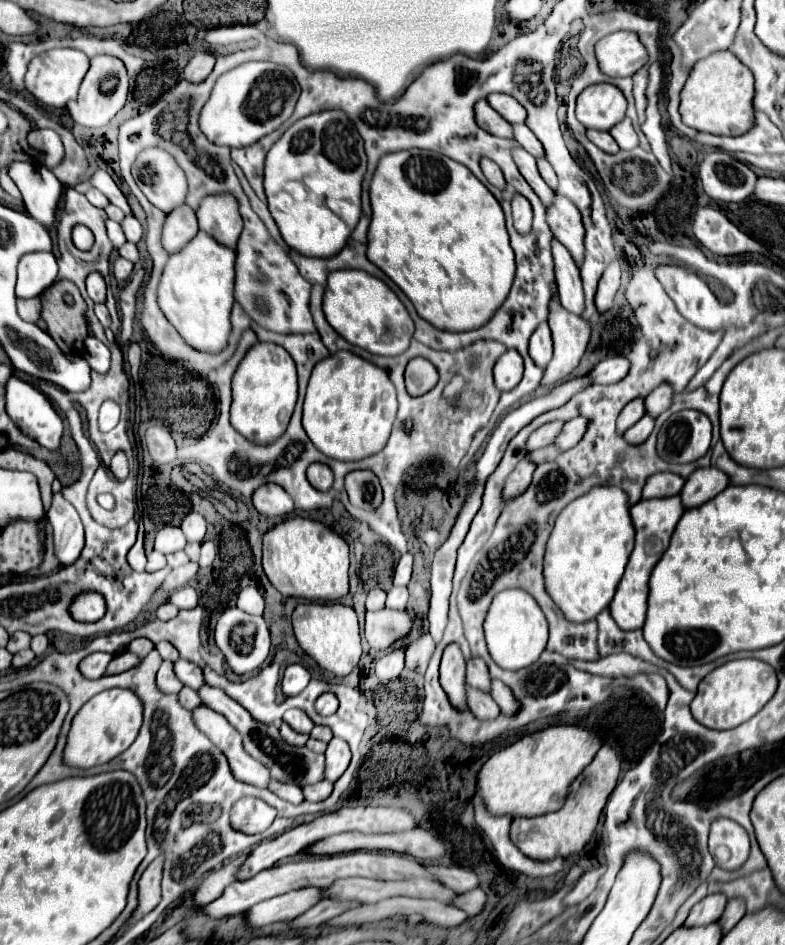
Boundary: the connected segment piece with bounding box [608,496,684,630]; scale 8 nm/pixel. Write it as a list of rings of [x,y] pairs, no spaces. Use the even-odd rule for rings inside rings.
[[[680,496],[672,498],[652,498],[652,500],[640,500],[630,508],[632,524],[636,530],[636,544],[630,554],[630,560],[626,564],[626,572],[618,584],[618,590],[614,594],[614,600],[610,602],[608,610],[614,622],[618,624],[620,630],[638,630],[644,624],[646,618],[646,598],[648,598],[648,576],[654,568],[654,564],[660,560],[664,550],[670,544],[670,536],[684,514]]]

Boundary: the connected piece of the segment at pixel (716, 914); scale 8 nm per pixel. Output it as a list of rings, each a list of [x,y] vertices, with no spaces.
[[[710,894],[690,910],[690,916],[686,918],[684,926],[698,928],[698,926],[708,926],[712,922],[718,922],[724,908],[726,908],[726,896],[724,894]]]

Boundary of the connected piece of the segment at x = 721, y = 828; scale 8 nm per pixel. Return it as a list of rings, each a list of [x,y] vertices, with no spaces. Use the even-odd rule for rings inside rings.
[[[714,820],[708,844],[716,866],[722,870],[738,870],[750,856],[748,834],[734,820]]]

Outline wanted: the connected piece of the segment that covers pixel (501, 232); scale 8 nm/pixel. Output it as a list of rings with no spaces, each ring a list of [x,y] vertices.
[[[400,150],[380,158],[370,182],[372,222],[366,256],[414,304],[416,312],[440,330],[476,330],[484,326],[506,300],[514,280],[514,250],[510,248],[504,214],[490,190],[460,162],[432,150]]]

